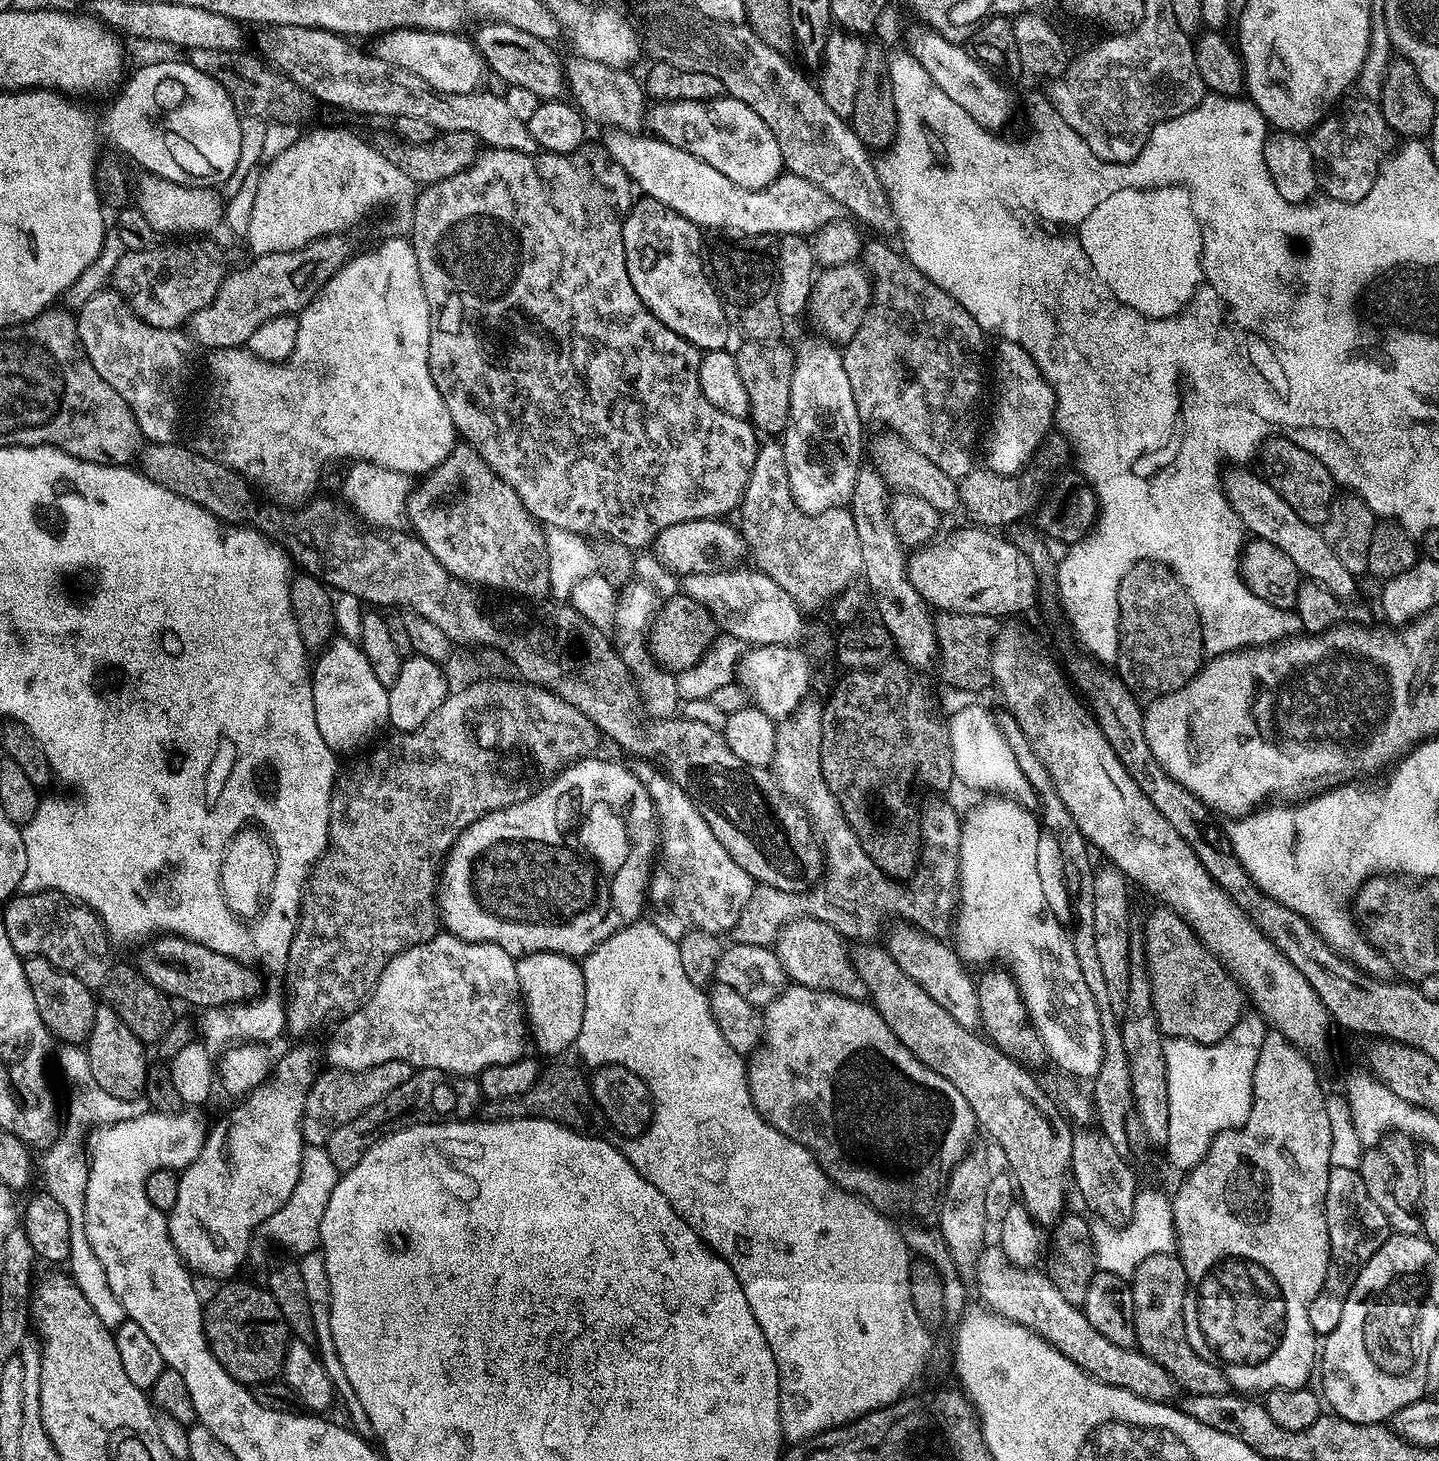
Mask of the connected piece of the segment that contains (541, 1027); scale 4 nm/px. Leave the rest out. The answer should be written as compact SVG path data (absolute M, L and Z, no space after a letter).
M536 952L521 956L516 960L520 993L523 996L523 1006L526 1009L527 1025L530 1029L530 1040L544 1056L560 1058L564 1051L575 1045L578 1034L582 1030L582 1014L584 1013L584 969L575 964L571 955L562 952Z

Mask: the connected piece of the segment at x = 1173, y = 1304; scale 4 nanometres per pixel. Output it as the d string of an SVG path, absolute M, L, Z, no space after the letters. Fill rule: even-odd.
M1163 1252L1144 1258L1130 1277L1132 1297L1134 1298L1135 1334L1139 1351L1163 1364L1196 1364L1196 1368L1172 1368L1172 1379L1192 1395L1222 1394L1230 1390L1228 1379L1213 1364L1206 1363L1194 1351L1185 1330L1184 1300L1188 1288L1184 1264L1175 1253Z

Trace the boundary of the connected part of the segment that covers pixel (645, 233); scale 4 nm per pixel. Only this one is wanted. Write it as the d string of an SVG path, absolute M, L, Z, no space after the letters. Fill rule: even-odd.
M639 197L623 224L623 248L631 285L670 330L701 351L723 351L732 326L723 299L701 259L703 231L657 199Z

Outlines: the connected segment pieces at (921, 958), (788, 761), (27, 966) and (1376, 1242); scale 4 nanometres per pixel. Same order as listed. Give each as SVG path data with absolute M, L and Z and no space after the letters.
M897 919L895 923L896 925L889 930L888 937L882 940L883 947L888 949L890 958L894 958L894 962L898 962L898 966L910 978L921 982L941 979L940 992L938 991L936 996L936 1008L944 1009L951 1014L959 1026L969 1030L979 1029L981 1027L980 1003L976 997L974 980L964 972L958 973L957 976L944 976L944 964L957 963L955 947L943 939L924 932L916 924L908 924L901 919Z
M807 704L796 708L794 714L775 725L770 770L776 775L777 786L785 792L783 795L789 801L803 807L808 812L808 816L816 816L816 820L820 820L824 828L836 828L836 824L840 824L842 804L824 777L823 762L820 757L824 741L822 708L820 704Z
M31 956L24 960L23 975L30 982L39 1023L47 1028L49 1035L55 1039L57 1037L61 1043L85 1043L95 1024L95 1012L98 1007L93 991L82 984L74 974L55 968L41 956Z
M1332 1167L1328 1172L1327 1194L1324 1199L1324 1213L1327 1218L1329 1253L1334 1261L1328 1265L1326 1287L1312 1300L1311 1306L1308 1307L1312 1330L1318 1336L1325 1336L1333 1332L1334 1328L1340 1323L1344 1298L1357 1277L1360 1267L1364 1266L1392 1235L1390 1222L1386 1214L1370 1198L1363 1178L1359 1171L1348 1167Z

